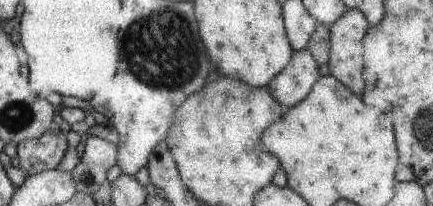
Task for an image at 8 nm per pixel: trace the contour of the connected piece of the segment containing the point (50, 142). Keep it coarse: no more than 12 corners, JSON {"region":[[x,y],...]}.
{"region":[[66,134],[18,144],[22,171],[57,170],[68,151]]}

